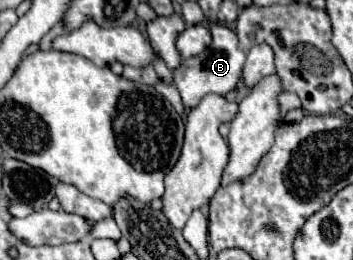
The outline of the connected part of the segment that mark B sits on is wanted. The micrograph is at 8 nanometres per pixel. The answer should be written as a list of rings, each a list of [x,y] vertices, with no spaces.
[[[215,25],[211,27],[211,47],[191,59],[185,59],[173,73],[175,73],[175,85],[181,93],[183,105],[185,107],[195,107],[201,97],[209,95],[209,93],[217,93],[217,95],[227,95],[231,89],[235,89],[237,81],[241,79],[241,71],[243,71],[243,63],[247,53],[239,47],[239,39],[235,35],[233,29],[225,27],[225,25]]]

